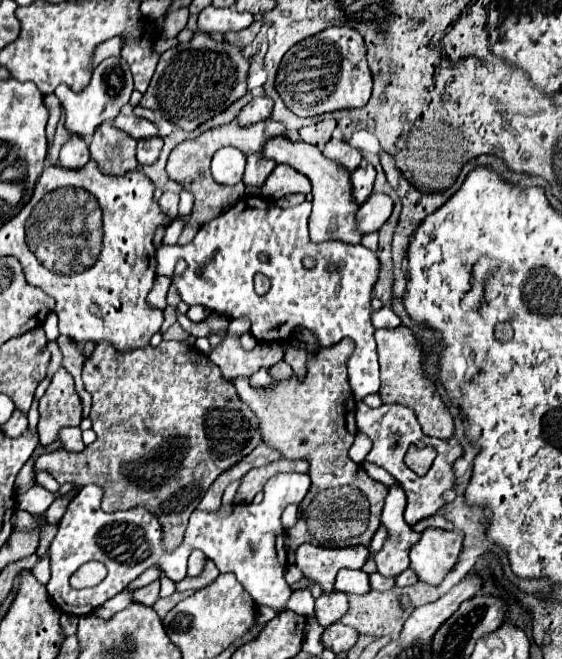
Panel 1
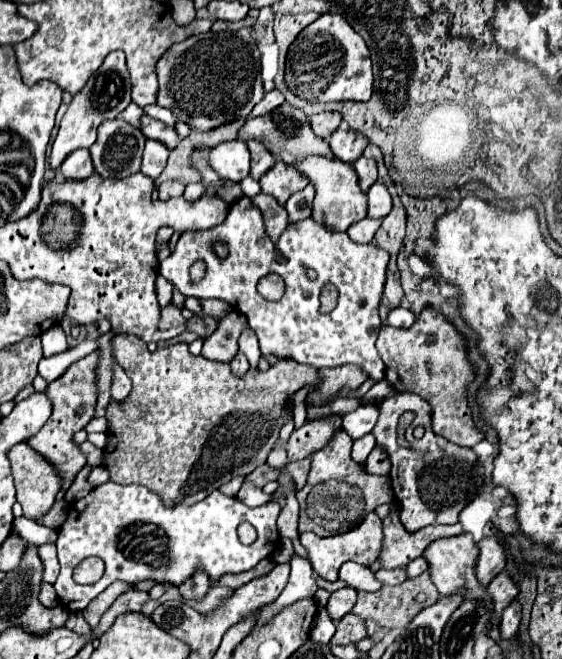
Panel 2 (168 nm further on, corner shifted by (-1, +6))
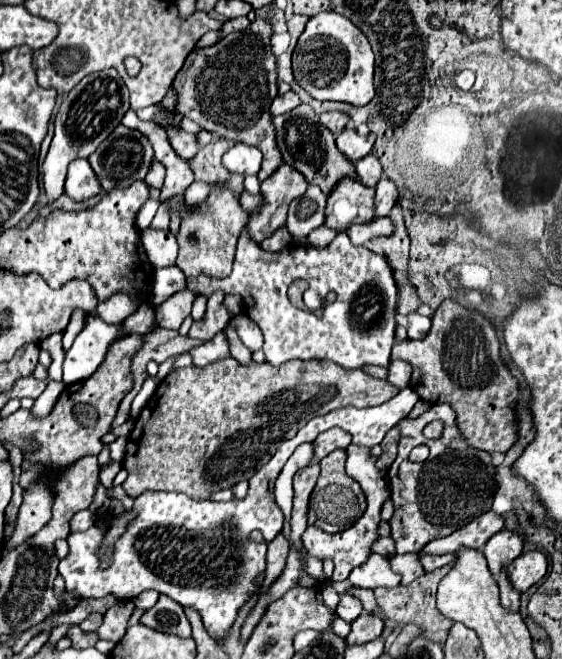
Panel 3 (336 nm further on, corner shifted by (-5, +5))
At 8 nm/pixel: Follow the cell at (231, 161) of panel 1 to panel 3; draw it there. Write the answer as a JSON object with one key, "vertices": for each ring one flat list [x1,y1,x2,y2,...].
{"vertices":[[235,144,223,156,223,166,235,174,257,174,261,168,261,152,255,146]]}

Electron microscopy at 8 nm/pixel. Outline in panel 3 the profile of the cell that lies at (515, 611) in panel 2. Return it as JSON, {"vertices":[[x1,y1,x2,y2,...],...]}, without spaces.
{"vertices":[[505,566,501,568,499,572,499,578,497,578,497,586,499,586,499,592,501,592,501,606,505,606,507,610,519,610,519,592,511,586,509,578,507,578,507,570]]}

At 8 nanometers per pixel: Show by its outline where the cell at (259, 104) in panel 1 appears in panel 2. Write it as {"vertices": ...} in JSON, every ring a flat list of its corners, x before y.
{"vertices":[[273,89,271,93,265,93,265,97,253,107,253,111,251,111,251,117,259,117,259,115,265,115,265,113,269,113,269,111,273,111,275,107,279,107,281,103,283,103,285,99,283,99,283,95,277,91,277,89]]}

